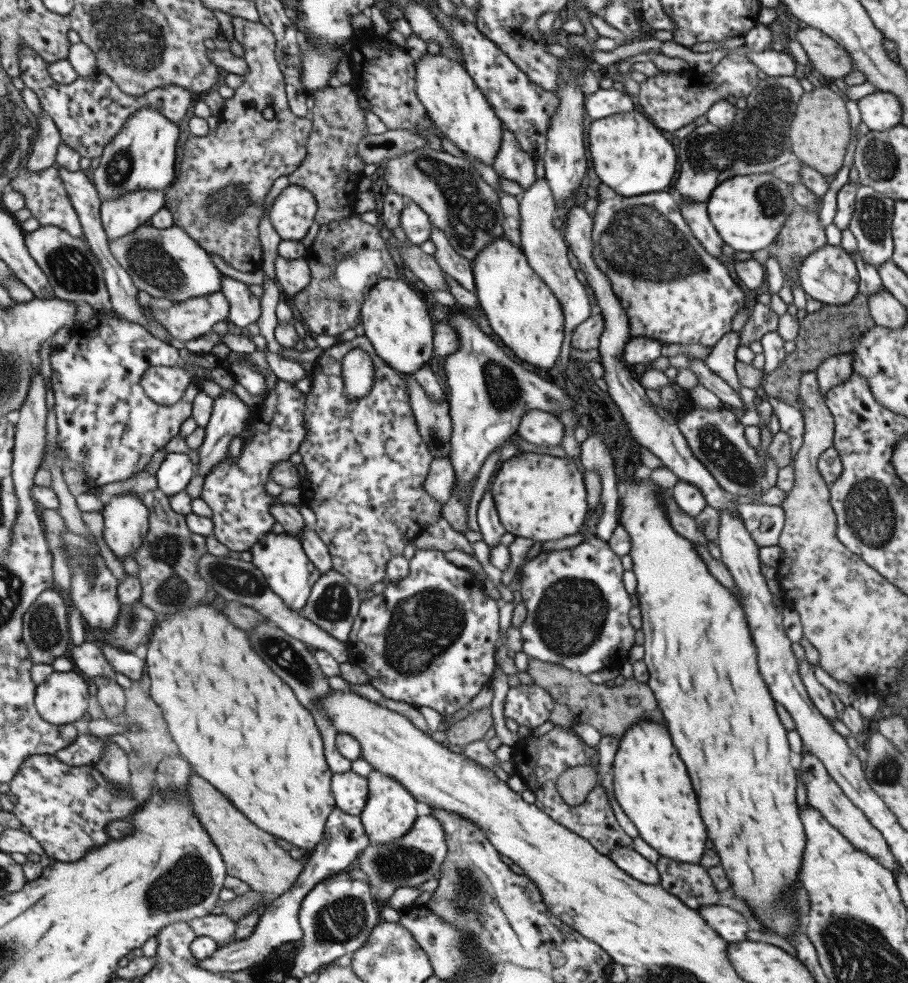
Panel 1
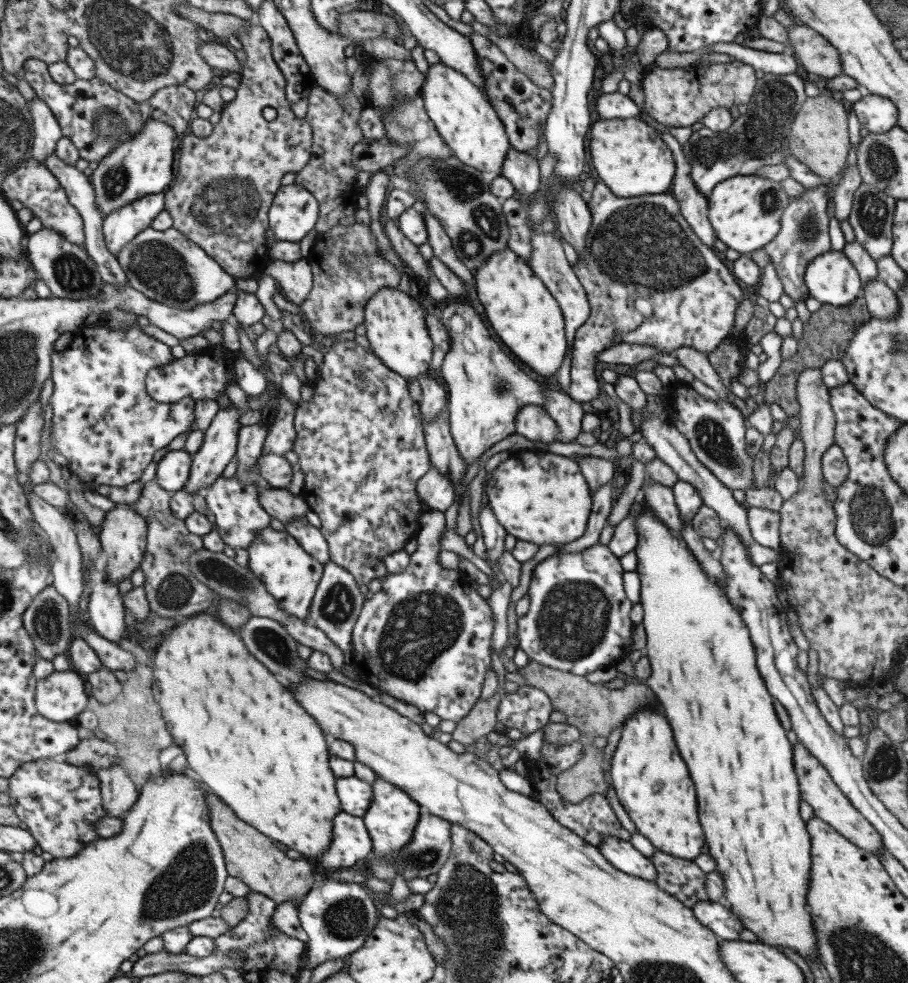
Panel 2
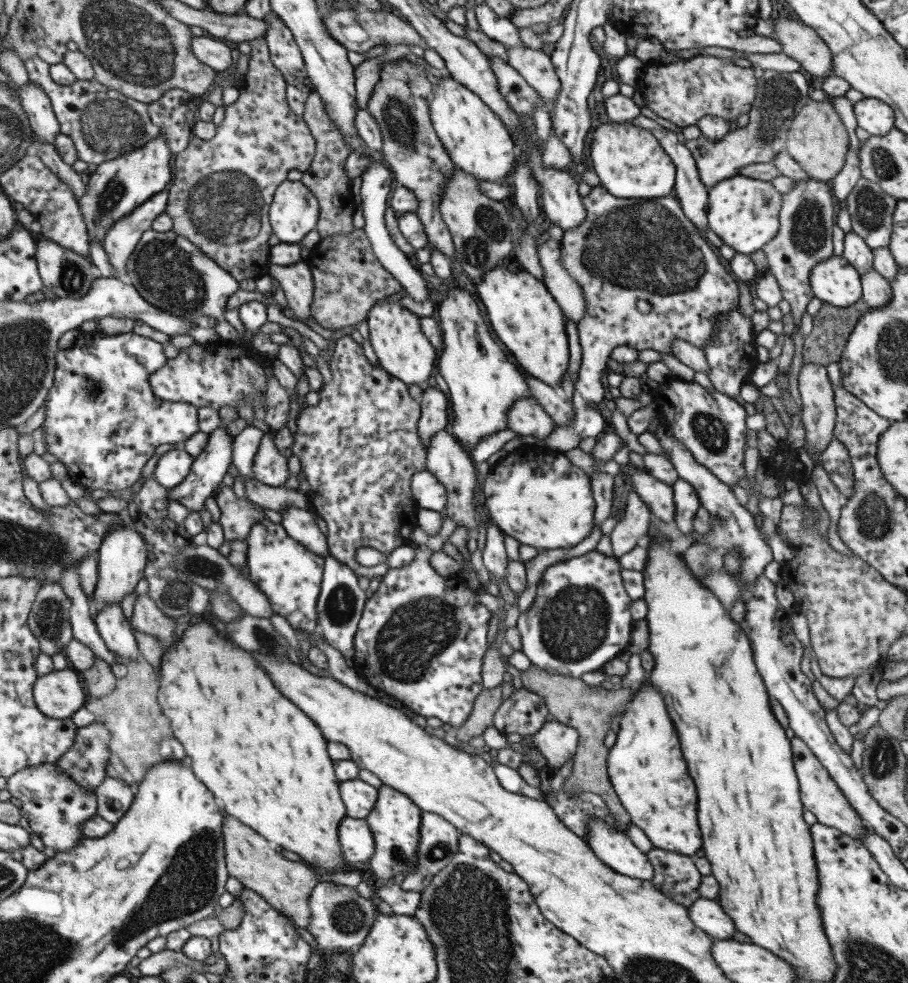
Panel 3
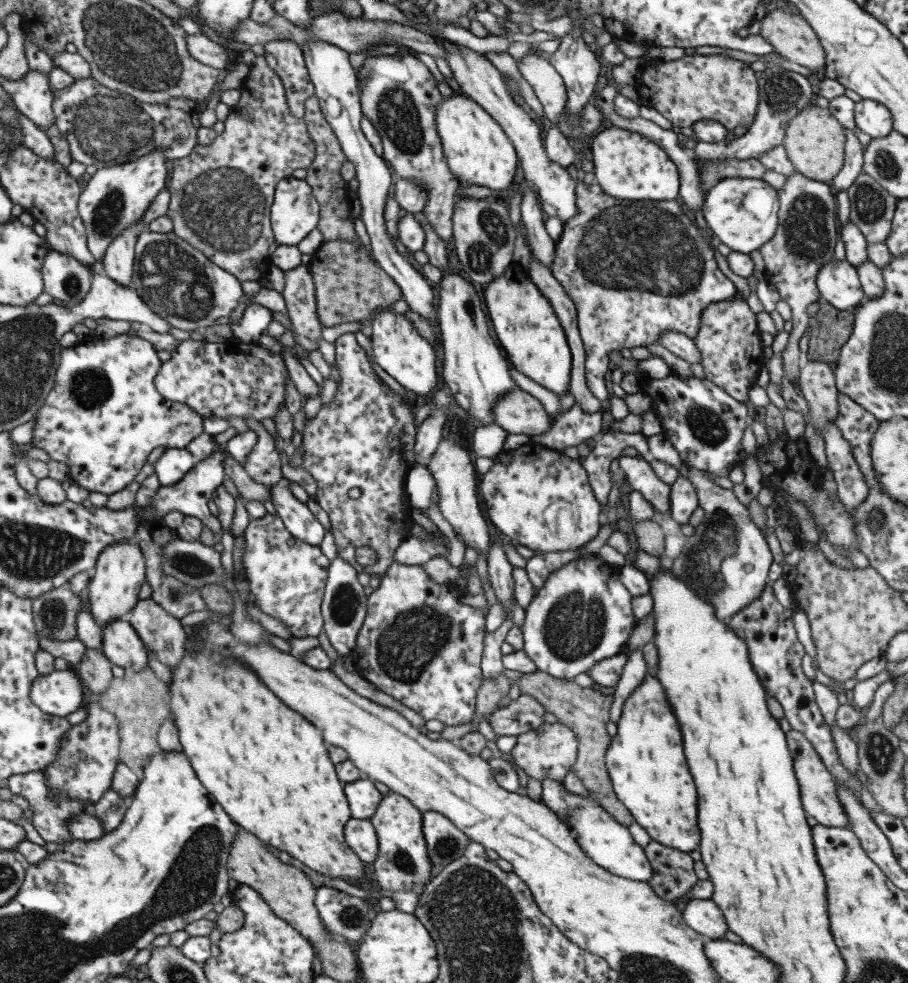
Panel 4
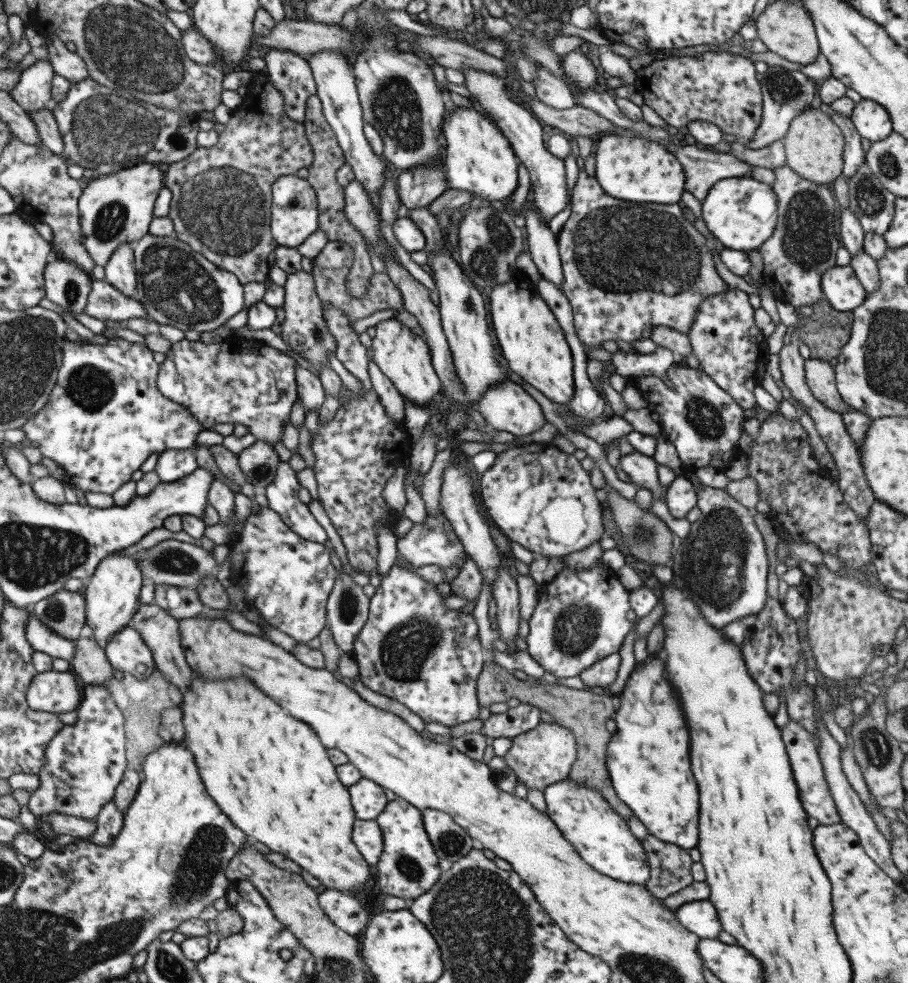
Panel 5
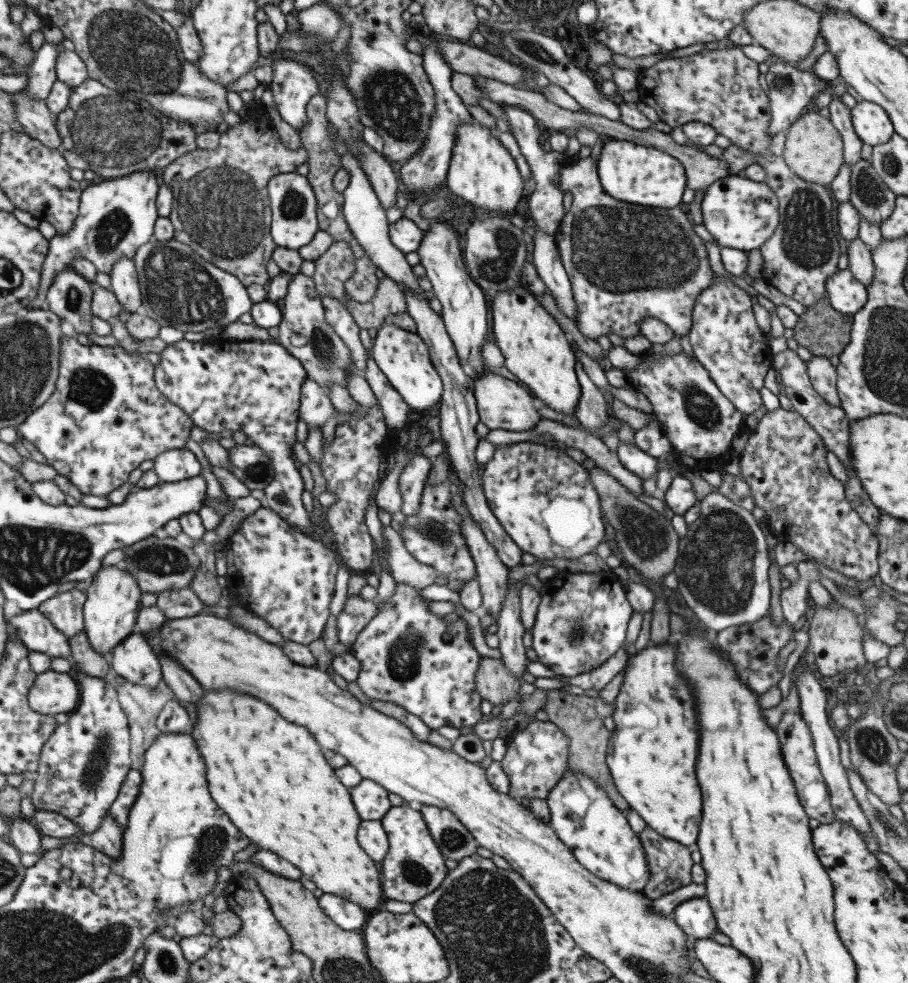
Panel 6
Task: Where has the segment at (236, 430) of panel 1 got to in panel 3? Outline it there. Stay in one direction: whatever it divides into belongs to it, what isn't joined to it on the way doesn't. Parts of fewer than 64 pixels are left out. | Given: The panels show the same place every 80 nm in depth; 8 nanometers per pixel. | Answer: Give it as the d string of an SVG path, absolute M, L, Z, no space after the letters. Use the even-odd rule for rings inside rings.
M222 420L222 424L208 434L208 441L206 442L204 451L194 457L185 478L176 487L166 489L167 504L169 500L176 500L179 504L182 504L191 511L203 510L205 498L212 496L217 485L220 484L221 478L225 476L229 463L232 462L231 441L233 437L229 437L225 433L226 425L227 422Z

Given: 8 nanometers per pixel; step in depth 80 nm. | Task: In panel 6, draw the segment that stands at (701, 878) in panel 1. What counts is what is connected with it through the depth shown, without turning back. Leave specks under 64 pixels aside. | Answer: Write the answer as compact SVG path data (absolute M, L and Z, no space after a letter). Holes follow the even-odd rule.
M647 826L637 835L650 873L642 894L649 900L656 899L691 883L693 862L686 846L657 834Z

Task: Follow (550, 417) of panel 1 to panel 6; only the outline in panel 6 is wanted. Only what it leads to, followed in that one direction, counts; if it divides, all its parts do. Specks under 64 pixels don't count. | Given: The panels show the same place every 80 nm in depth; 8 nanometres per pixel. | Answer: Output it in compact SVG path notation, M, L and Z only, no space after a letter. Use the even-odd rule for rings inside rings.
M494 373L477 375L473 390L478 420L488 429L501 428L511 432L532 429L541 419L531 403L531 396L517 383Z

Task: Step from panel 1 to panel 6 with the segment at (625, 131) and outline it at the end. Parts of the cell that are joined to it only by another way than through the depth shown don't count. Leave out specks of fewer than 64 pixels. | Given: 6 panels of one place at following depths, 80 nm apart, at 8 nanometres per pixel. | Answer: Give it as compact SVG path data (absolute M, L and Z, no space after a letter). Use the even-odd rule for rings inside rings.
M607 138L596 167L603 192L615 200L655 208L682 206L681 194L686 187L684 166L666 152L632 141Z

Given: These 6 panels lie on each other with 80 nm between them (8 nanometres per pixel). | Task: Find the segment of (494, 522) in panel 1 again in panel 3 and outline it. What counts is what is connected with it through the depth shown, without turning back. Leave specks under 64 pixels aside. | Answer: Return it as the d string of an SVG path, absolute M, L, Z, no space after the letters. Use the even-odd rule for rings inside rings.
M491 521L489 527L485 528L485 543L482 552L483 566L488 572L502 579L506 577L506 564L508 561L503 549L504 537L505 533L499 530Z

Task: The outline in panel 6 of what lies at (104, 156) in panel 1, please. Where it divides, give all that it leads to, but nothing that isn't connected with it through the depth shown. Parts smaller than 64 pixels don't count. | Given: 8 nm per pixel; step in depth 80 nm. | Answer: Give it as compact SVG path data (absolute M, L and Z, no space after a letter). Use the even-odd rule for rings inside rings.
M136 170L111 179L96 179L81 191L78 211L72 227L64 234L55 234L48 240L48 252L43 260L37 298L27 309L39 310L45 305L45 292L49 290L55 273L69 270L73 258L81 257L93 264L96 272L109 275L113 263L121 257L133 258L137 249L152 238L157 220L155 197L159 186L151 170Z

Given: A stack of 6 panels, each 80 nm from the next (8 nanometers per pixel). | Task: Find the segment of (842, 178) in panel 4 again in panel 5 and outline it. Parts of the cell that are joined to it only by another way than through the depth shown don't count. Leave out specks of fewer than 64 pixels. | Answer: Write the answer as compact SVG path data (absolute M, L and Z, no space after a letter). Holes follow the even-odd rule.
M830 110L830 118L841 128L841 134L844 138L842 148L842 171L841 176L848 178L858 169L858 166L864 162L864 152L859 142L860 136L857 134L850 117L846 117Z

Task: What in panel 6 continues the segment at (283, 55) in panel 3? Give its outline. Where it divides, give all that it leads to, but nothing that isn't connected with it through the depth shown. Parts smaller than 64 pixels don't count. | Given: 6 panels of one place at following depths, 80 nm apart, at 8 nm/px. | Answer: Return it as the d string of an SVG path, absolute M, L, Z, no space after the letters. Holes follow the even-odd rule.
M270 60L272 79L269 85L280 117L298 130L307 122L308 100L320 93L309 68L291 60Z

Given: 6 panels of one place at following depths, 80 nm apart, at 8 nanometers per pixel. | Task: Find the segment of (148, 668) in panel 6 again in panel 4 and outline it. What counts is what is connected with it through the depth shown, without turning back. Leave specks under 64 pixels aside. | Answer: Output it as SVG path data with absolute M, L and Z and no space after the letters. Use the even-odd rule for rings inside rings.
M120 618L110 620L101 626L101 630L100 650L112 665L132 668L135 672L147 665L148 650L127 621Z

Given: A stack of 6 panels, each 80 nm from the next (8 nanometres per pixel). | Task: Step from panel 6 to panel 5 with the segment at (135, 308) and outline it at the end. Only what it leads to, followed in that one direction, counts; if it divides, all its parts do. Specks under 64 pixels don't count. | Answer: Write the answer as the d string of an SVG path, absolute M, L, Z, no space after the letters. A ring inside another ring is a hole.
M132 243L120 244L105 263L105 283L113 286L123 297L133 298L135 293L135 268Z

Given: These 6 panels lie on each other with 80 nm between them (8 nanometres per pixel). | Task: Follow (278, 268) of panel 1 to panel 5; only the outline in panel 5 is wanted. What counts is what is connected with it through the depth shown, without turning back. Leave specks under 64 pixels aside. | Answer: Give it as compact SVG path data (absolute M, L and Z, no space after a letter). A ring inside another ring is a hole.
M301 269L293 274L287 275L285 284L283 284L284 302L283 302L283 322L281 322L281 334L279 337L287 344L289 350L297 352L301 358L304 358L319 372L322 366L329 366L327 363L327 354L335 352L335 336L330 334L328 323L323 321L321 303L314 292L314 283L311 274L303 272Z

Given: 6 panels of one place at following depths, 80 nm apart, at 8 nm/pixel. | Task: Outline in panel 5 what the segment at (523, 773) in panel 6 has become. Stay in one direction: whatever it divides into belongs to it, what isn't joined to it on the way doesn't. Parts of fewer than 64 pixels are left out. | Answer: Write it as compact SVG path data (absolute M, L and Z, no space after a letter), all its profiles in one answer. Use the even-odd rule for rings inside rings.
M537 723L532 729L510 738L511 748L503 756L507 767L513 771L516 781L523 783L527 790L535 788L543 792L547 786L568 779L570 768L576 758L576 745L573 734L557 723Z

